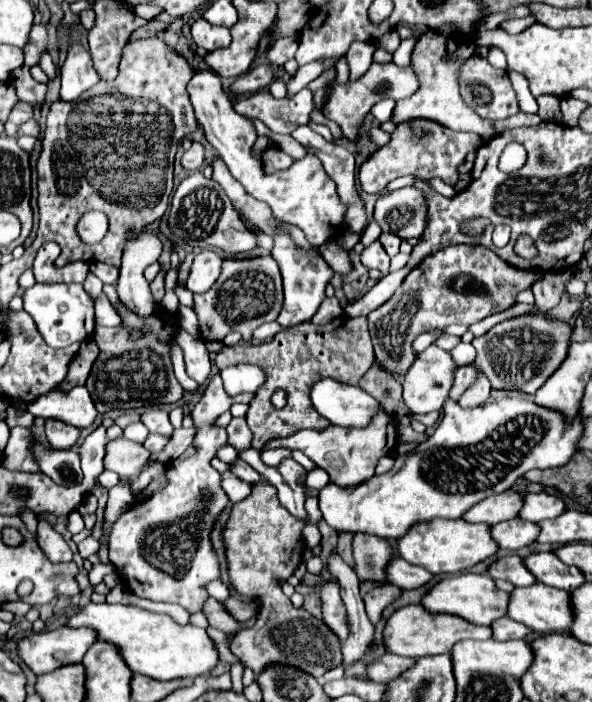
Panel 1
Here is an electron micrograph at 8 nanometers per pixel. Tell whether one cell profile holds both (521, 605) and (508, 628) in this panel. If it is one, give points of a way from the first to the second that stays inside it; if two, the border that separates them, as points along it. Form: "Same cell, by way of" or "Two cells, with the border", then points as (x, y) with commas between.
Two cells, with the border (507, 615), (512, 620), (520, 622), (520, 624), (524, 624), (524, 626), (528, 626), (528, 628), (531, 628), (533, 631)

